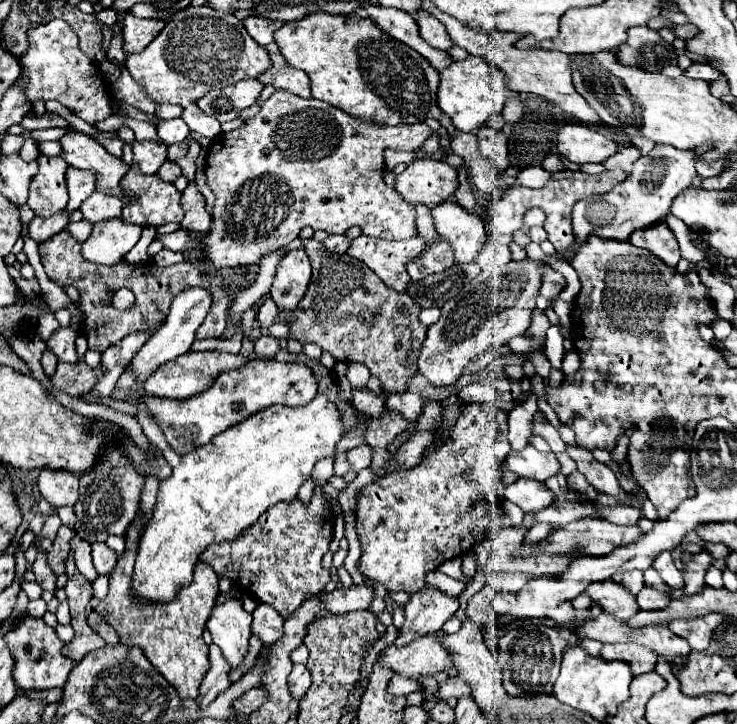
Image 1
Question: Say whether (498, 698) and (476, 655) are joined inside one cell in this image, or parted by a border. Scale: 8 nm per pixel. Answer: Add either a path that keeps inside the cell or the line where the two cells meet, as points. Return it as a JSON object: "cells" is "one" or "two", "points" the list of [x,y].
{"cells":"one","points":[[494,698],[478,675]]}

